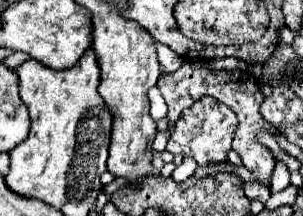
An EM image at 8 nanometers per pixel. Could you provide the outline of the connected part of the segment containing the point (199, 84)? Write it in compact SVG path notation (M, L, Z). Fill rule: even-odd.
M187 62L183 64L177 72L169 74L169 76L161 76L157 82L157 88L161 90L167 106L169 106L169 114L167 118L171 122L177 120L177 116L181 114L181 110L191 106L191 98L203 98L203 96L213 96L215 100L227 104L239 118L239 126L233 138L233 150L241 156L243 164L255 174L255 178L263 184L267 184L271 170L275 168L275 158L271 154L271 150L263 144L257 142L257 134L259 130L267 130L269 134L275 132L275 128L271 128L271 124L259 114L259 106L263 102L263 92L259 88L257 78L251 72L243 72L243 70L209 70L209 68L199 68L195 62Z

